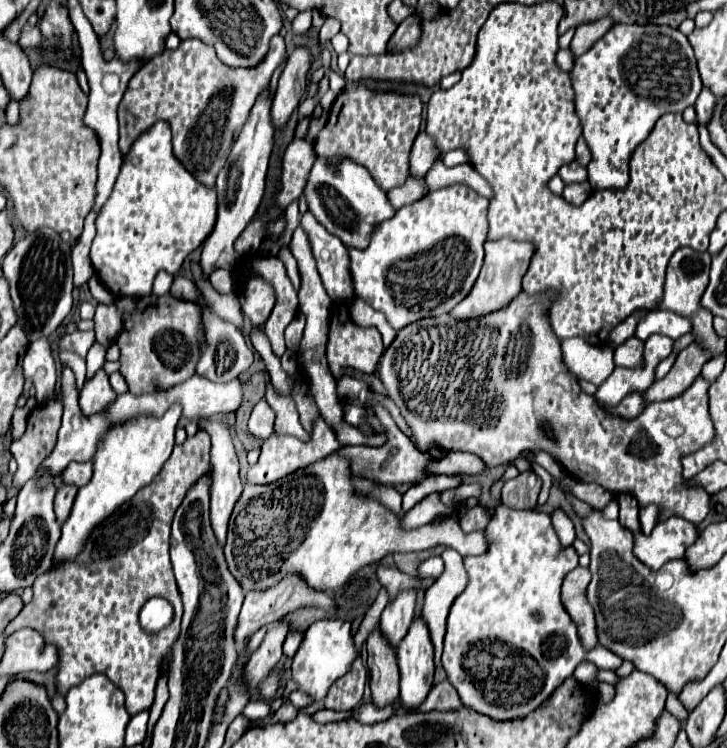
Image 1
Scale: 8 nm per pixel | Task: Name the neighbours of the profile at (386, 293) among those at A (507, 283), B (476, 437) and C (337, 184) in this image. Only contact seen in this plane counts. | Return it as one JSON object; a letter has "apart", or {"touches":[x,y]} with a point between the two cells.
{"A":{"touches":[474,281]},"B":{"touches":[422,318]},"C":{"touches":[371,232]}}

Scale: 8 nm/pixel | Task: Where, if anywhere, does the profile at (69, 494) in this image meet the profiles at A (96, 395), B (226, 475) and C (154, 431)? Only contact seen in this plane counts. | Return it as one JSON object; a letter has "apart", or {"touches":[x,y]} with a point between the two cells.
{"A":"apart","B":"apart","C":{"touches":[71,506]}}

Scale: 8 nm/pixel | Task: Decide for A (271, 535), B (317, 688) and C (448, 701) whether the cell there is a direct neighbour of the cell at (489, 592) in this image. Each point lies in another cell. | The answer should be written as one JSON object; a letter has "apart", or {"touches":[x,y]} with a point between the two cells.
{"A":{"touches":[485,547]},"B":"apart","C":{"touches":[456,690]}}

